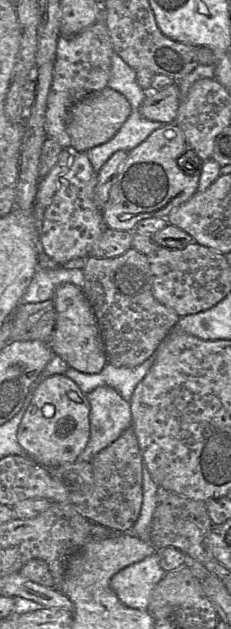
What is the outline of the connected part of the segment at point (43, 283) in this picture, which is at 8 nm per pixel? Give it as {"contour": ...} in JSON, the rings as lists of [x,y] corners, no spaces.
{"contour":[[[39,266],[22,297],[22,304],[53,299],[57,288],[64,283],[71,283],[82,288],[84,285],[82,269],[59,268],[50,270]]]}

